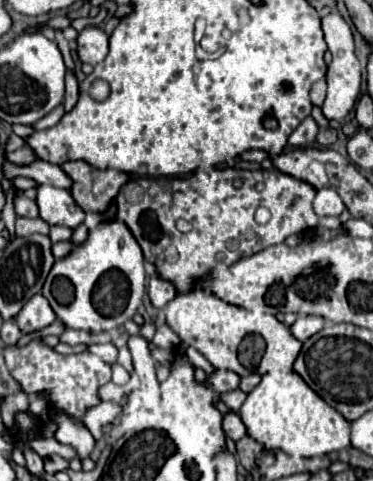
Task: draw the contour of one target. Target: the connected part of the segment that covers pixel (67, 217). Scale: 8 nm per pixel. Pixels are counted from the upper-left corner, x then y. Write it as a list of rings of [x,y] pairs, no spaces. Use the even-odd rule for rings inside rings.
[[[38,187],[36,203],[40,207],[40,217],[48,225],[66,225],[74,229],[84,221],[84,211],[74,203],[72,195],[58,187]]]

